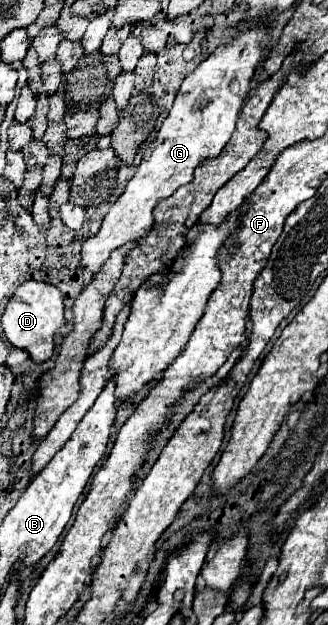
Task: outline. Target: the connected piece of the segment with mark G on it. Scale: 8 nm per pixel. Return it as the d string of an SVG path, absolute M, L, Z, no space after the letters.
M263 24L245 30L227 44L219 46L205 62L201 62L183 80L175 104L169 116L165 118L161 130L157 132L157 138L143 152L143 160L135 176L129 180L125 192L115 200L115 204L103 218L99 232L87 238L85 244L81 246L79 264L85 270L97 274L115 248L145 238L155 224L153 220L155 204L161 198L171 196L179 186L189 184L193 180L195 168L203 160L221 154L221 150L225 148L235 130L239 110L247 98L247 88L251 84L257 64L263 58L267 42L269 42L269 30Z

